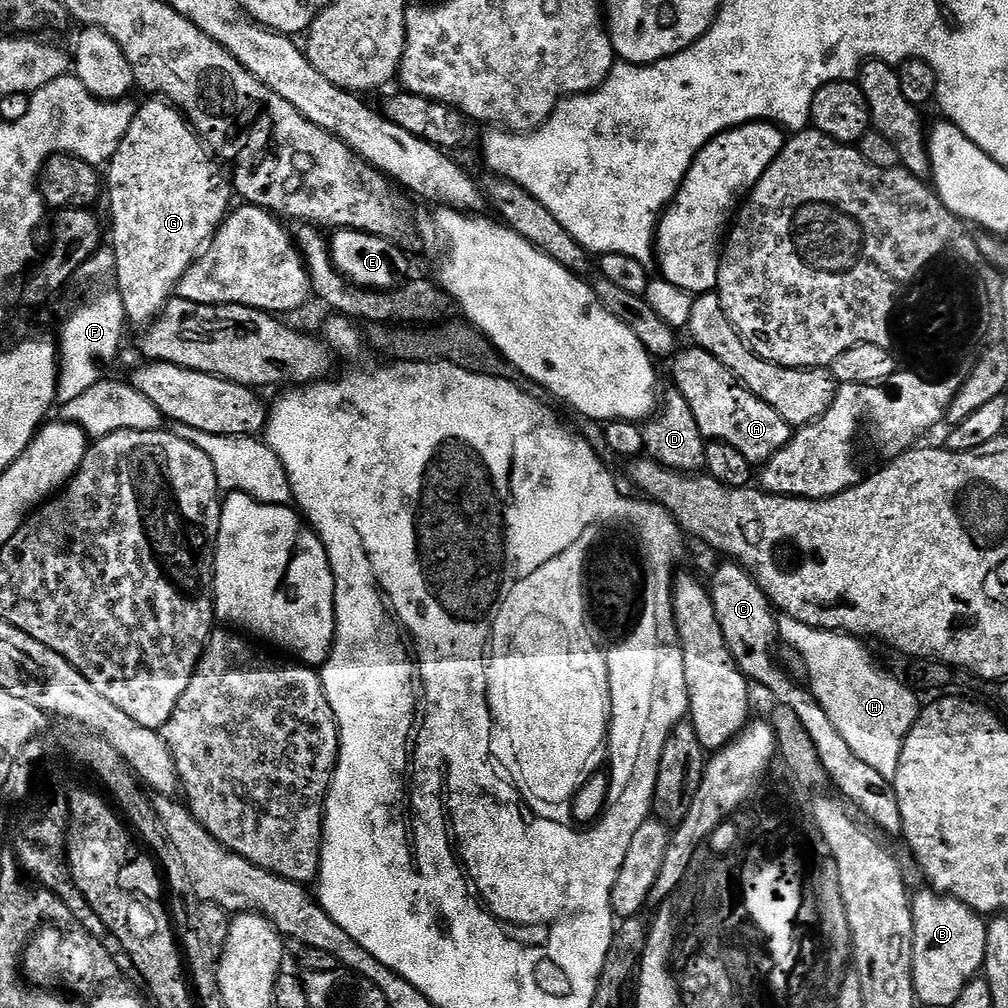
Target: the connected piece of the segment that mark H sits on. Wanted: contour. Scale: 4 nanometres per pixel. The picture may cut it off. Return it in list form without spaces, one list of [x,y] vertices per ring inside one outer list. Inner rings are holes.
[[[785,615],[777,619],[776,630],[783,643],[794,646],[806,658],[810,691],[822,710],[826,710],[830,722],[834,722],[834,730],[846,738],[850,750],[862,762],[892,781],[904,740],[918,715],[917,693],[903,679],[895,680],[890,673],[883,672],[855,635],[811,628]]]

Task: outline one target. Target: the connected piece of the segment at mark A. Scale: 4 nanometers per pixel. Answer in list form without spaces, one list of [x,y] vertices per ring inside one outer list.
[[[695,346],[677,351],[672,364],[672,380],[675,391],[680,392],[690,402],[690,411],[694,413],[694,422],[698,422],[698,430],[702,430],[705,441],[721,440],[734,450],[738,450],[753,466],[763,466],[768,463],[782,446],[791,442],[794,429],[791,424],[774,410],[774,406],[766,406],[762,398],[750,394],[750,390],[742,387],[714,358],[714,354],[706,354],[706,350]]]

